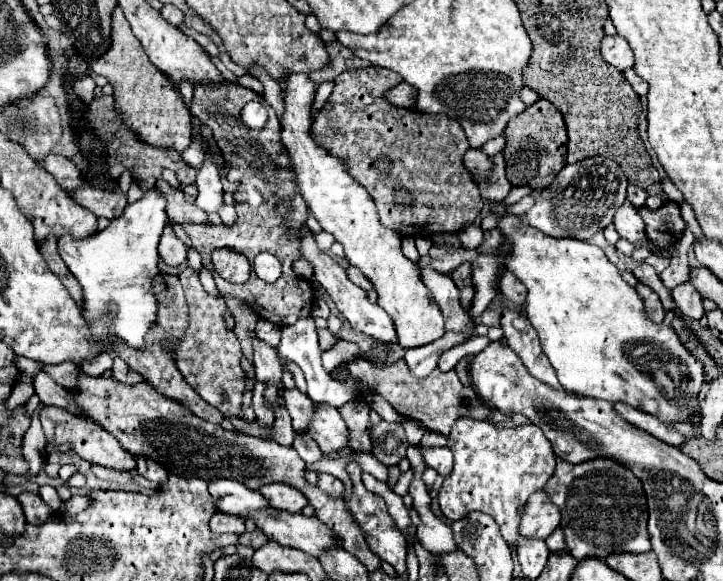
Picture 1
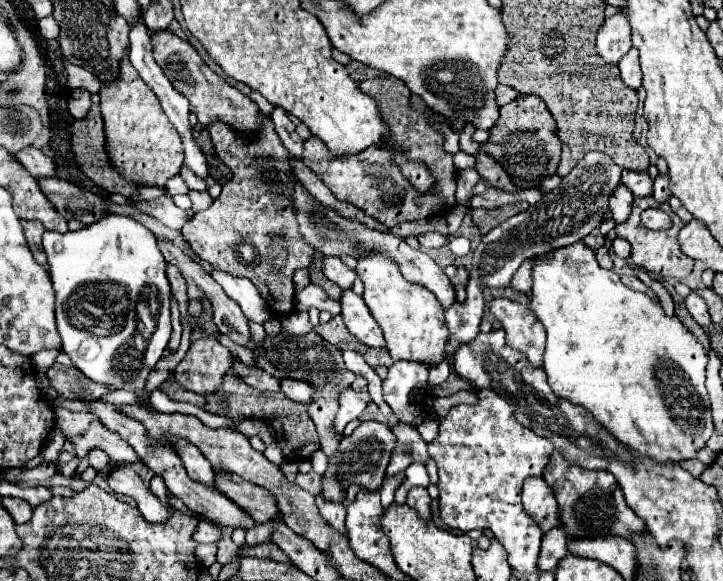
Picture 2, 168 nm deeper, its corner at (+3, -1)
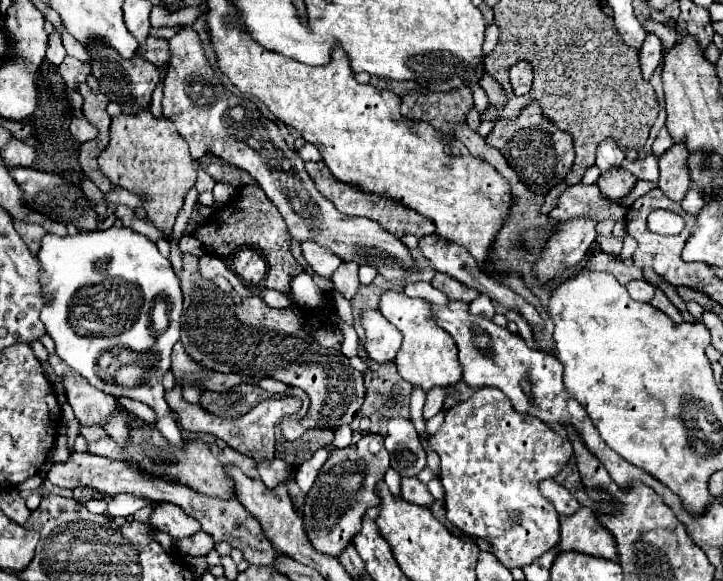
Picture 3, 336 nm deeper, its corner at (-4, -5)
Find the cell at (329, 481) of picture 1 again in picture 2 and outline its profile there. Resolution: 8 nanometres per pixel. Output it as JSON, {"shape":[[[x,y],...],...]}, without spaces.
{"shape":[[[319,494],[315,496],[317,498],[317,506],[319,506],[319,512],[323,516],[323,520],[327,524],[331,524],[337,532],[345,534],[345,506],[343,504],[335,504],[335,502],[325,502],[319,498]]]}

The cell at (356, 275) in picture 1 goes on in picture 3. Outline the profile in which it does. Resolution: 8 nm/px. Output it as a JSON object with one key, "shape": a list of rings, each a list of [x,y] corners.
{"shape":[[[306,242],[300,246],[302,246],[306,262],[314,268],[314,272],[324,278],[332,278],[332,274],[336,272],[336,268],[340,266],[342,260],[338,260],[338,256],[334,256],[332,252],[326,252],[326,248],[322,248],[314,242]]]}

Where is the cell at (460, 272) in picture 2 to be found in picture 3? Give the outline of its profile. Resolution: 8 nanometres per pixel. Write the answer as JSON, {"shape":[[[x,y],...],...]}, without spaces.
{"shape":[[[436,274],[434,280],[432,280],[432,286],[446,292],[452,300],[460,300],[460,302],[466,302],[466,304],[478,296],[478,292],[474,292],[472,288],[466,288],[462,282],[458,282],[456,278],[450,278],[446,274]]]}

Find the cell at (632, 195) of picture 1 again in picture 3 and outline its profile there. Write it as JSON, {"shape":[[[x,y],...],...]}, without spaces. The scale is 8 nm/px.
{"shape":[[[648,156],[648,158],[638,160],[638,162],[624,162],[622,168],[626,168],[626,172],[636,176],[638,180],[648,180],[654,184],[658,184],[658,180],[660,180],[658,158],[654,158],[654,156]]]}

